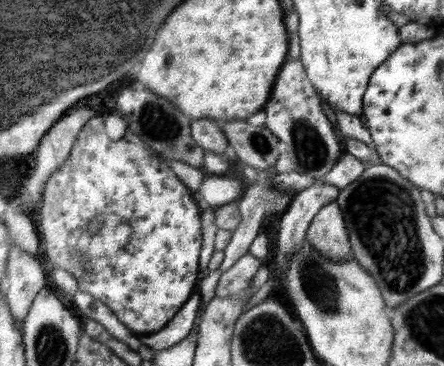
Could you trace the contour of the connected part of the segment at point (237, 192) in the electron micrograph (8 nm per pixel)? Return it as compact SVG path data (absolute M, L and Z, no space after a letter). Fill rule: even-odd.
M206 172L198 193L209 204L219 207L224 204L237 202L243 195L245 184L237 179L212 175Z

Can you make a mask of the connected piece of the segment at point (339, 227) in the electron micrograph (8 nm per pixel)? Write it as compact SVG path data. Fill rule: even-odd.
M336 201L326 204L312 219L305 240L326 259L334 263L348 261L352 245L344 215Z

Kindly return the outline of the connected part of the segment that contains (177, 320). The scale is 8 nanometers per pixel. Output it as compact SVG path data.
M194 292L190 299L179 308L169 324L156 333L142 334L139 336L140 342L153 350L164 350L182 342L182 339L188 337L188 333L194 329L196 312L200 308L200 304L201 296L198 292Z

